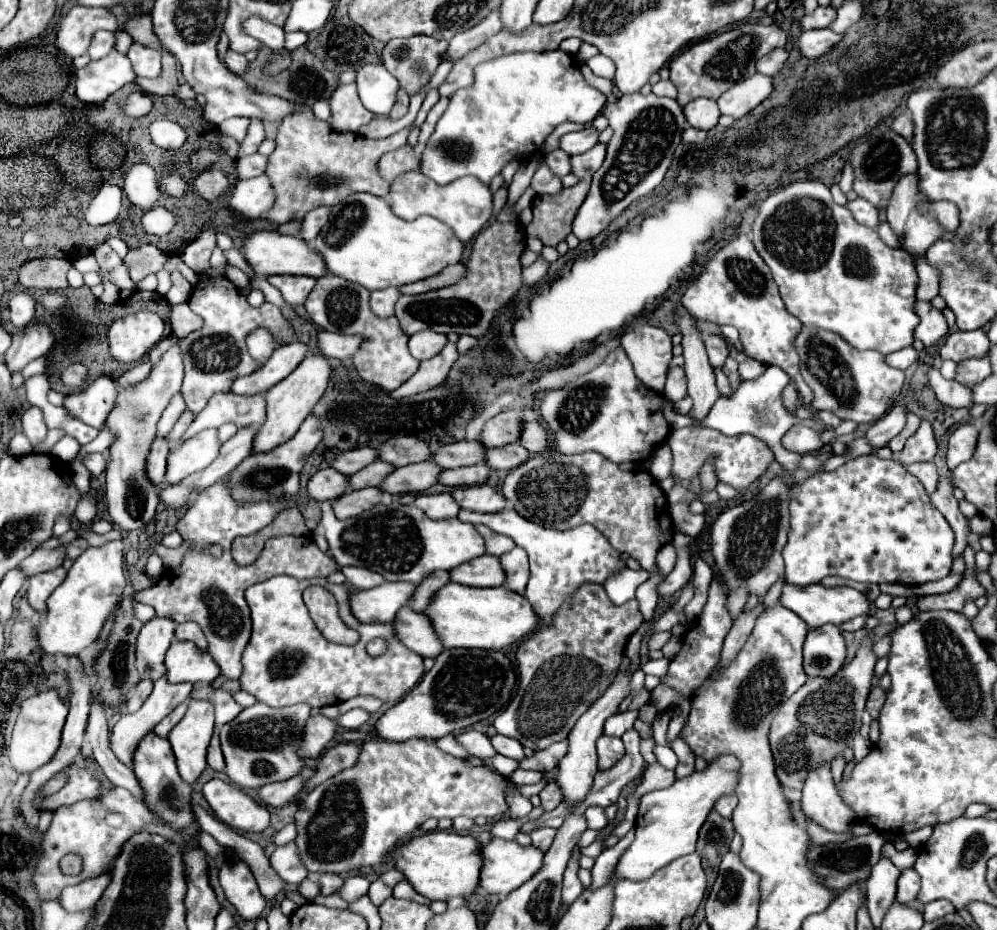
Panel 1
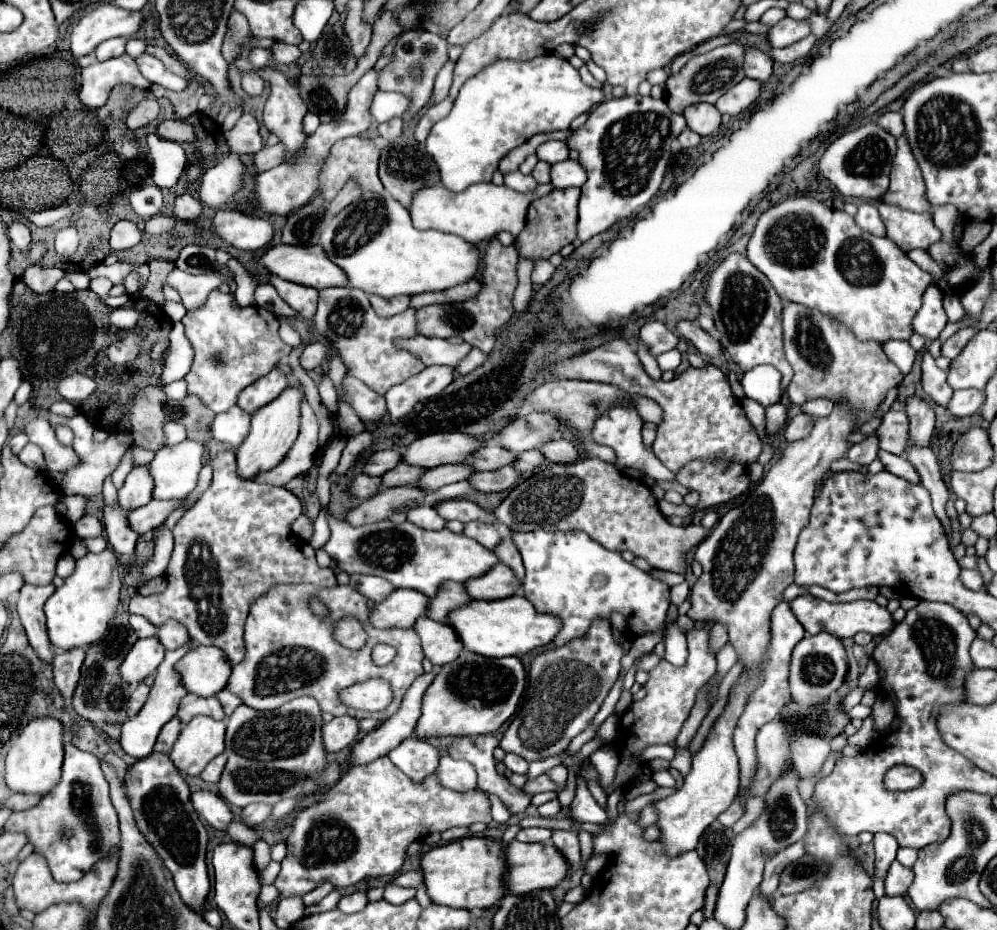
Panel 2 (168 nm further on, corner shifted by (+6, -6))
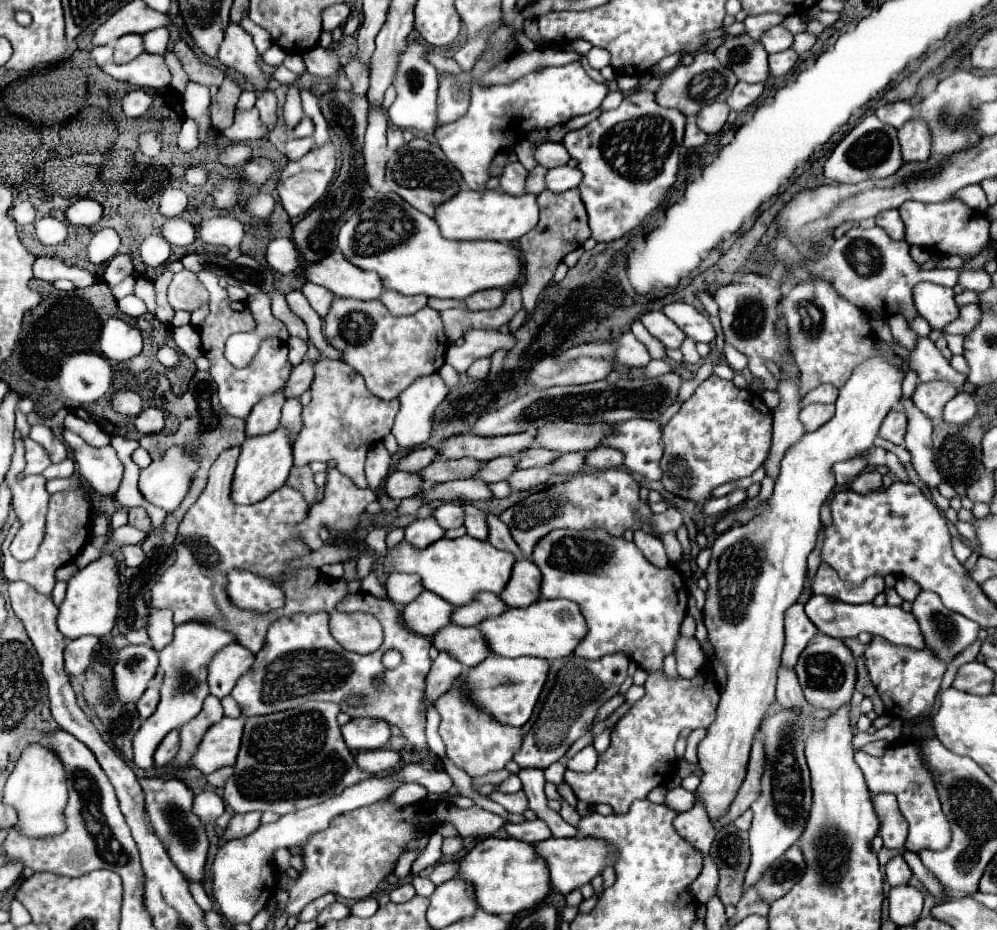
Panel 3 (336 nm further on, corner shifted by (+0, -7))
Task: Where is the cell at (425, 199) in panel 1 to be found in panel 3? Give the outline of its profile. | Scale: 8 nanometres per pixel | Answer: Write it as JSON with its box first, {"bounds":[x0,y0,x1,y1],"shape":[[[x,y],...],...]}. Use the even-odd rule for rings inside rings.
{"bounds":[438,190,538,242],"shape":[[[462,190],[454,200],[438,208],[438,226],[450,240],[498,240],[514,242],[538,224],[538,204],[534,194],[510,196],[498,190]]]}

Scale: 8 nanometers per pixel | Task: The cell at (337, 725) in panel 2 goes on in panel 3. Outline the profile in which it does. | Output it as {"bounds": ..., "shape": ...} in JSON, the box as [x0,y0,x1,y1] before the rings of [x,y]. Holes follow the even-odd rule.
{"bounds":[342,718,390,750],"shape":[[[352,718],[342,726],[350,750],[378,750],[390,740],[390,726],[378,718]]]}

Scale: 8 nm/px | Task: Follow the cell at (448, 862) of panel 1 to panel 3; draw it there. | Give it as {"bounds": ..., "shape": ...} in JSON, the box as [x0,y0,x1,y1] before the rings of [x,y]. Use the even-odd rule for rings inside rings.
{"bounds":[458,836,552,914],"shape":[[[494,836],[484,838],[458,864],[460,878],[474,884],[478,906],[490,914],[518,914],[538,908],[552,892],[546,862],[536,854],[536,848],[532,844],[522,840],[502,840]]]}

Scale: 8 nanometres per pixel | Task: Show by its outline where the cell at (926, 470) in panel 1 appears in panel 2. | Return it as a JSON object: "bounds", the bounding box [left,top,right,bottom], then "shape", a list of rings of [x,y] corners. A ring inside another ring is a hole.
{"bounds":[878,451,920,483],"shape":[[[880,451],[878,453],[878,459],[884,463],[884,469],[910,481],[910,483],[920,483],[920,475],[918,471],[914,469],[914,465],[906,459],[906,457],[900,457],[900,455],[888,455],[886,451]]]}

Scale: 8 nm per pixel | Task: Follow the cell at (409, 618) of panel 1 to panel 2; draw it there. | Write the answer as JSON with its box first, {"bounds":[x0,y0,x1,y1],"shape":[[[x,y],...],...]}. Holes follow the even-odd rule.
{"bounds":[414,615,464,667],"shape":[[[422,615],[420,619],[416,619],[414,629],[422,641],[424,657],[430,659],[430,663],[436,667],[444,663],[452,663],[452,659],[456,659],[456,655],[464,651],[460,639],[452,631],[452,627],[446,623],[432,621]]]}

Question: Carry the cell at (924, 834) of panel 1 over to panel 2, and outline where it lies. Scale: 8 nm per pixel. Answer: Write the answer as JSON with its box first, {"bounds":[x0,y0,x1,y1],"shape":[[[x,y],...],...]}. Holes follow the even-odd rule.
{"bounds":[872,833,898,899],"shape":[[[880,833],[880,835],[874,835],[874,851],[876,851],[876,869],[872,875],[872,883],[874,883],[875,897],[880,899],[885,895],[884,879],[890,863],[896,859],[898,843],[892,835]]]}

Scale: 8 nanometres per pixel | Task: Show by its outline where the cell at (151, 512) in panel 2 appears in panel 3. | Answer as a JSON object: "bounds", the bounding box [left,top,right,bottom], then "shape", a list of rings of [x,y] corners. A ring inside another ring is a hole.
{"bounds":[102,524,146,556],"shape":[[[126,524],[126,526],[122,526],[122,528],[118,528],[118,530],[112,532],[112,540],[108,540],[108,542],[102,546],[102,556],[114,554],[116,550],[120,550],[120,548],[126,546],[126,544],[140,544],[144,538],[146,538],[144,532],[138,532],[136,528],[130,528],[130,526]]]}

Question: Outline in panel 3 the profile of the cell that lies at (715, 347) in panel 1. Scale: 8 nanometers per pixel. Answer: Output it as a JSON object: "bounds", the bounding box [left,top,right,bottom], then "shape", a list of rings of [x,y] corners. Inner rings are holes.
{"bounds":[662,302,714,342],"shape":[[[672,302],[662,308],[662,312],[676,322],[676,326],[694,342],[714,342],[714,326],[710,320],[698,312],[694,306],[684,302]]]}

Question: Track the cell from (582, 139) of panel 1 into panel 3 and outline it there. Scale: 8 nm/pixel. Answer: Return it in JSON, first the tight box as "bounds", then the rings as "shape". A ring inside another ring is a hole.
{"bounds":[534,142,570,168],"shape":[[[544,142],[544,144],[536,146],[534,160],[544,168],[556,168],[556,166],[564,166],[570,160],[570,156],[562,144]]]}

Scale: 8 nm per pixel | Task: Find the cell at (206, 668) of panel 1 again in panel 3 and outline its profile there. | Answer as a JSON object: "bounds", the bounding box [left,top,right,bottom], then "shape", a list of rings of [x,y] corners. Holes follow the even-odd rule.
{"bounds":[210,642,254,698],"shape":[[[238,642],[222,648],[222,652],[218,652],[218,656],[214,656],[214,660],[210,662],[210,694],[214,694],[216,698],[228,696],[238,678],[252,668],[254,660],[254,652]]]}

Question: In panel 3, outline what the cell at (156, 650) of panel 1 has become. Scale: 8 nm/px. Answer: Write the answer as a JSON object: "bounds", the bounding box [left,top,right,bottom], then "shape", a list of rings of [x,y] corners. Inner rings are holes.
{"bounds":[114,646,158,702],"shape":[[[126,646],[118,650],[114,664],[114,690],[120,702],[138,702],[158,668],[158,652],[152,646]]]}

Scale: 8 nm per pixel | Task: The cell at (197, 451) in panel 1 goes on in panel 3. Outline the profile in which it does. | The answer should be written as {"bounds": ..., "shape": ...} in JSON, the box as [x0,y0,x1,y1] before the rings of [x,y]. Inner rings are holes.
{"bounds":[138,448,194,512],"shape":[[[170,448],[162,460],[140,472],[138,488],[150,504],[174,512],[190,490],[190,476],[194,476],[194,460],[182,448]]]}

